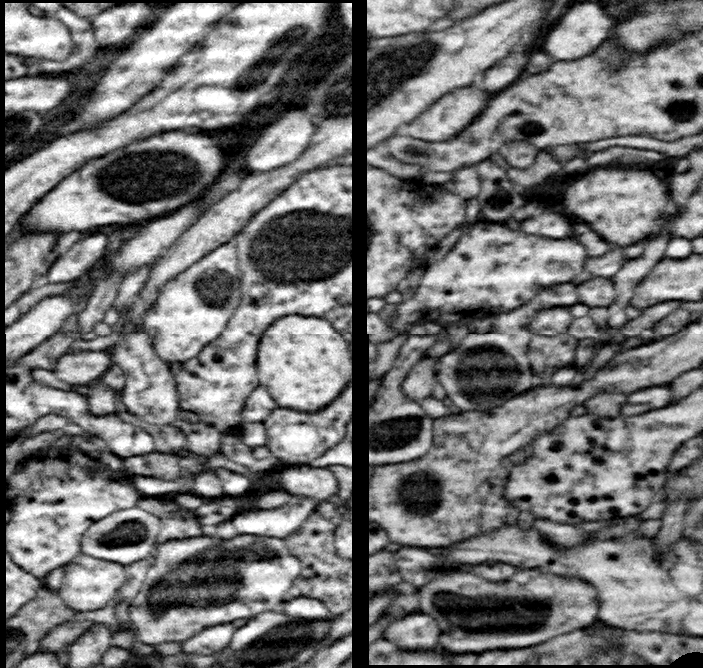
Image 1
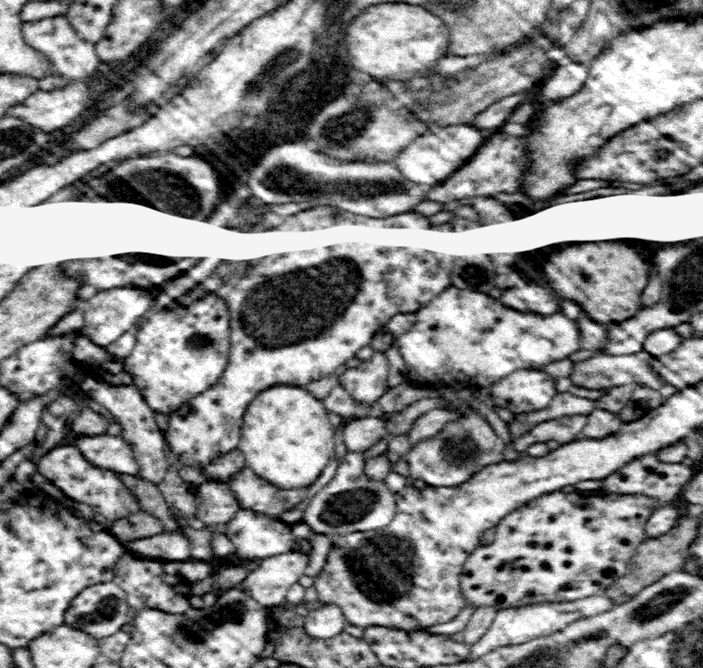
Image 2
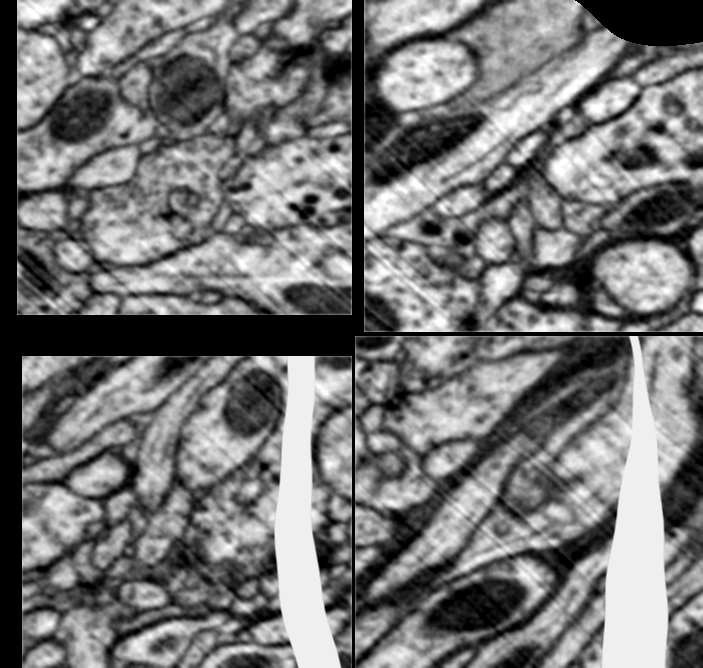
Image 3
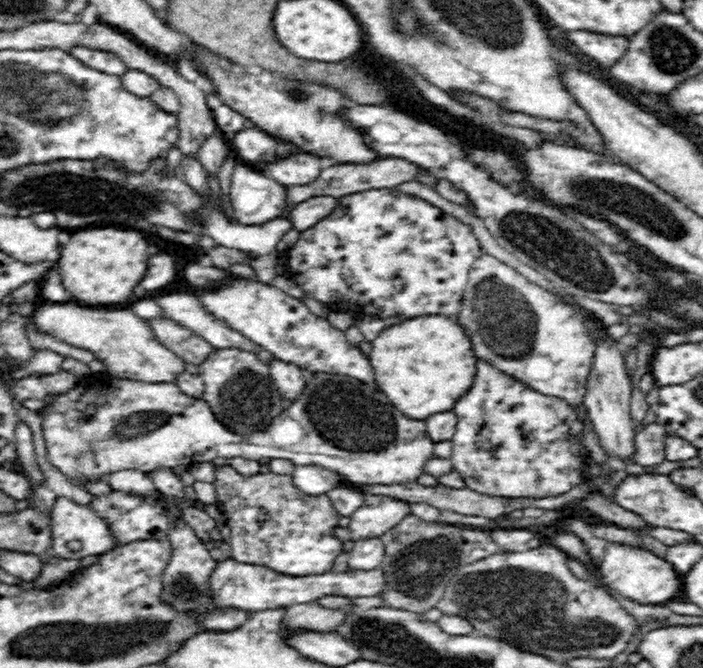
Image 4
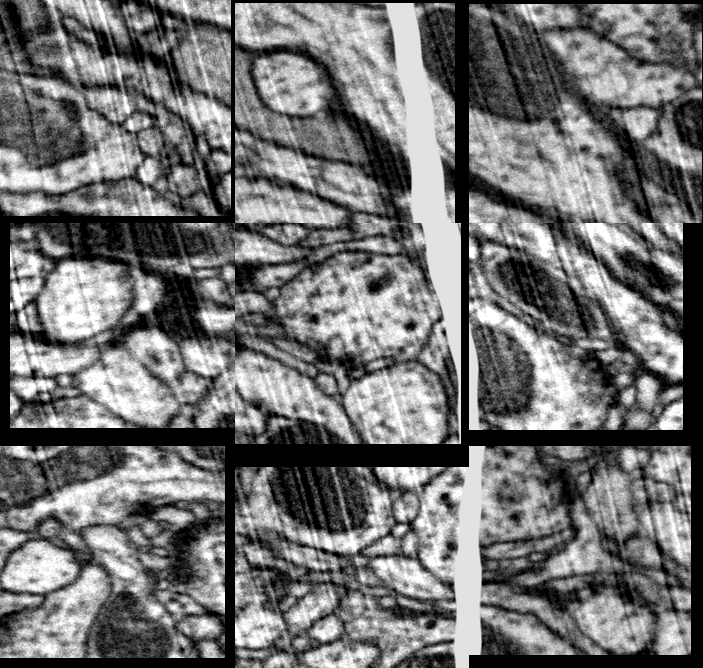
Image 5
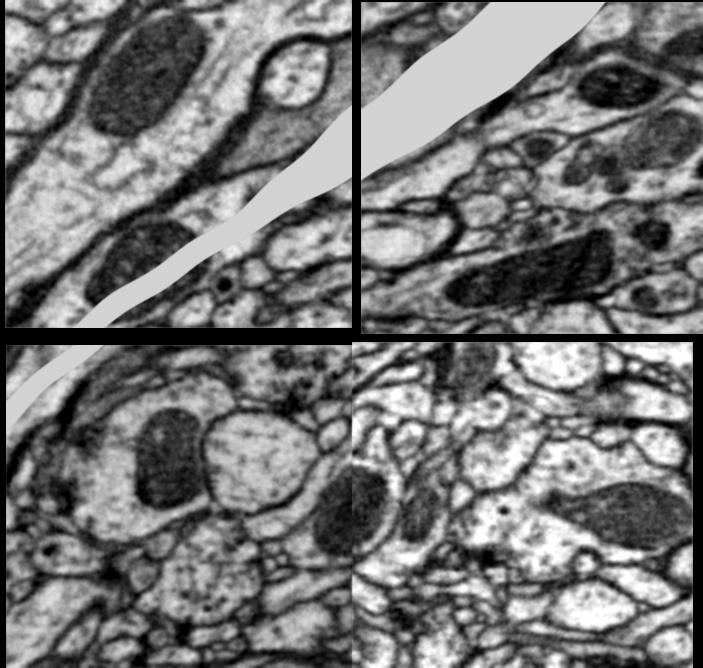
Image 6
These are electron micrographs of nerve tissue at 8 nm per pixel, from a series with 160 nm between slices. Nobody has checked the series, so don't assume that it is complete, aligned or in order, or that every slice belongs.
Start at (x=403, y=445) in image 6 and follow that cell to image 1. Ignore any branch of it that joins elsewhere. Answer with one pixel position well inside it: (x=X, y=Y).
(x=417, y=386)

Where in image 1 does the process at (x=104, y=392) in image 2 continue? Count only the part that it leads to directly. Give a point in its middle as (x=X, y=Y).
(x=151, y=393)

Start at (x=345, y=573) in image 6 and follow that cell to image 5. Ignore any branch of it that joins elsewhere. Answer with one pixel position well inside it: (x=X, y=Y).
(x=406, y=576)

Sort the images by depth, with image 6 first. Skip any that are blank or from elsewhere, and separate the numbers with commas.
6, 5, 4, 3, 1, 2

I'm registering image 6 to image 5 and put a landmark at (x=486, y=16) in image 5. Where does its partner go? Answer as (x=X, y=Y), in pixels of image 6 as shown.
(x=146, y=22)

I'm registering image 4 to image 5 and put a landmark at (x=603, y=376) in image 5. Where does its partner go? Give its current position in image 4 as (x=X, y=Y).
(x=609, y=329)

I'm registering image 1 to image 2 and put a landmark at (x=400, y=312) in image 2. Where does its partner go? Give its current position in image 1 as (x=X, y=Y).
(x=422, y=248)

